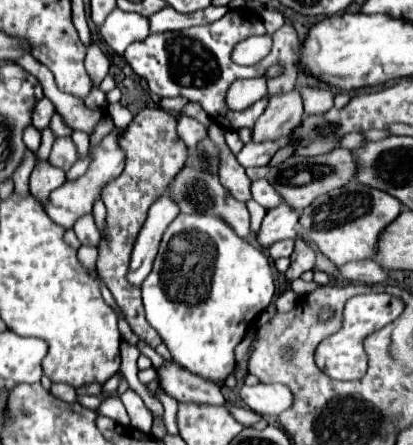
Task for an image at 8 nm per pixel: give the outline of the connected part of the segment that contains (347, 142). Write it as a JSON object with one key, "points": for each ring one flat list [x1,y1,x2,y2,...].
{"points":[[351,133,341,139,340,146,349,150,361,147,366,142,365,137,360,133]]}

